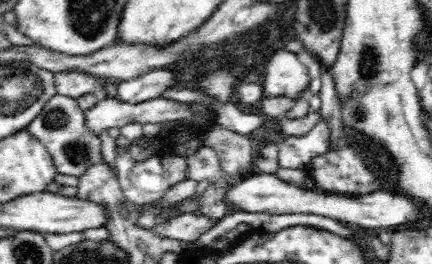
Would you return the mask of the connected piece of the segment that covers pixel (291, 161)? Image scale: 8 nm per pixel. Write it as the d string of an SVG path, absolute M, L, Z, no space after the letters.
M317 111L318 119L306 135L303 136L286 136L278 143L278 166L281 168L303 169L304 164L315 155L323 154L329 150L331 144L331 126L329 118L323 118L323 112Z

